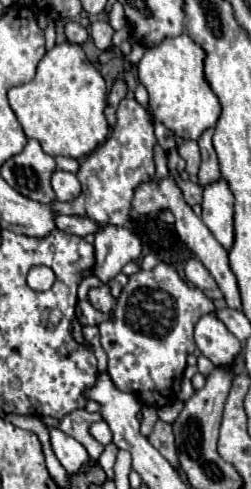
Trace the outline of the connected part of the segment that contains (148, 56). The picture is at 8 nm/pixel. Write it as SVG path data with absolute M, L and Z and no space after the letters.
M186 33L164 39L156 47L148 47L138 63L138 79L150 93L150 109L154 119L164 123L182 139L198 139L204 129L214 127L220 117L220 103L204 75L206 51Z

